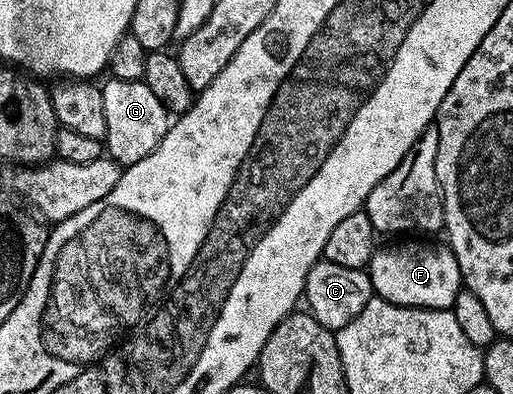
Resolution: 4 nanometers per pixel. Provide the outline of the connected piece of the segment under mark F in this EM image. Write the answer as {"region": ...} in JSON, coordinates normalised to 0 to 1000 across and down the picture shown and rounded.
{"region":[[[780,609],[774,624],[743,622],[727,640],[713,693],[731,754],[778,777],[821,777],[832,787],[879,787],[901,708],[879,624],[840,624],[834,609]]]}

